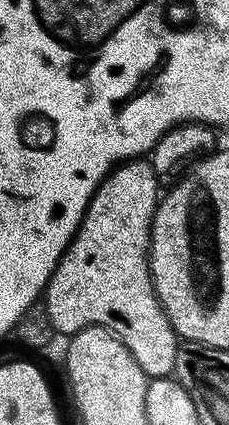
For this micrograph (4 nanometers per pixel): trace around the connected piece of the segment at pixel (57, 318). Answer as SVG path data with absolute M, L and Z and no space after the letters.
M137 157L113 168L91 197L81 224L73 234L69 248L61 255L43 292L43 306L51 317L54 332L72 337L84 327L106 327L120 339L121 344L135 357L135 361L149 377L173 375L175 357L179 350L179 336L174 331L161 302L153 292L153 280L149 278L149 225L159 202L157 191L159 176L152 162Z

